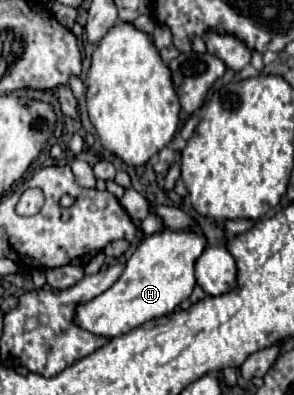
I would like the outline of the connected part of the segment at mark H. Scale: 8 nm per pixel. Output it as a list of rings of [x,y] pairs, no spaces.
[[[161,229],[149,237],[143,237],[133,255],[127,259],[121,277],[101,295],[75,307],[75,325],[93,335],[111,339],[125,335],[127,331],[137,329],[151,319],[173,313],[175,307],[187,299],[195,287],[193,267],[205,247],[205,237],[193,231]]]

